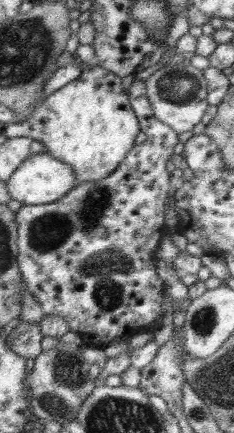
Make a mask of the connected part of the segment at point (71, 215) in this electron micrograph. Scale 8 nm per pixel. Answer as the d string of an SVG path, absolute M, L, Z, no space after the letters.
M135 79L127 92L131 107L138 119L140 131L143 131L147 139L143 143L134 146L128 151L126 158L119 164L119 167L111 175L98 179L97 181L87 181L77 185L68 194L60 197L54 203L42 205L23 205L16 213L18 236L18 268L22 277L23 284L26 285L28 292L42 305L42 310L49 315L58 313L65 319L69 329L79 333L84 339L84 345L104 349L107 344L113 341L129 340L135 333L158 330L162 325L163 310L161 301L165 296L164 283L157 271L156 251L160 244L160 239L168 233L165 224L165 205L169 195L169 172L166 163L173 154L173 147L177 145L178 133L165 123L159 121L153 113L151 104L147 97L147 90L144 81Z

